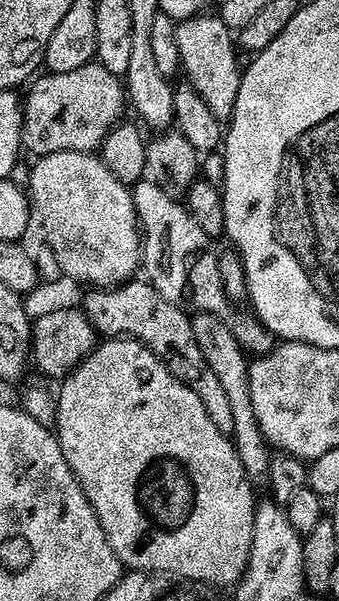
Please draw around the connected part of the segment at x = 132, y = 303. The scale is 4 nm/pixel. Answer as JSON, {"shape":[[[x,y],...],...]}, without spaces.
{"shape":[[[132,280],[114,288],[91,288],[86,293],[81,309],[95,327],[96,335],[130,336],[148,346],[154,354],[162,357],[167,367],[186,386],[201,396],[201,404],[205,404],[205,412],[209,412],[209,420],[213,420],[223,434],[231,435],[233,411],[225,397],[225,388],[221,388],[217,376],[213,376],[213,368],[205,364],[205,356],[201,356],[201,348],[197,348],[197,340],[193,340],[191,320],[184,307],[169,304],[169,300],[165,300],[165,296],[157,293],[146,280]]]}

